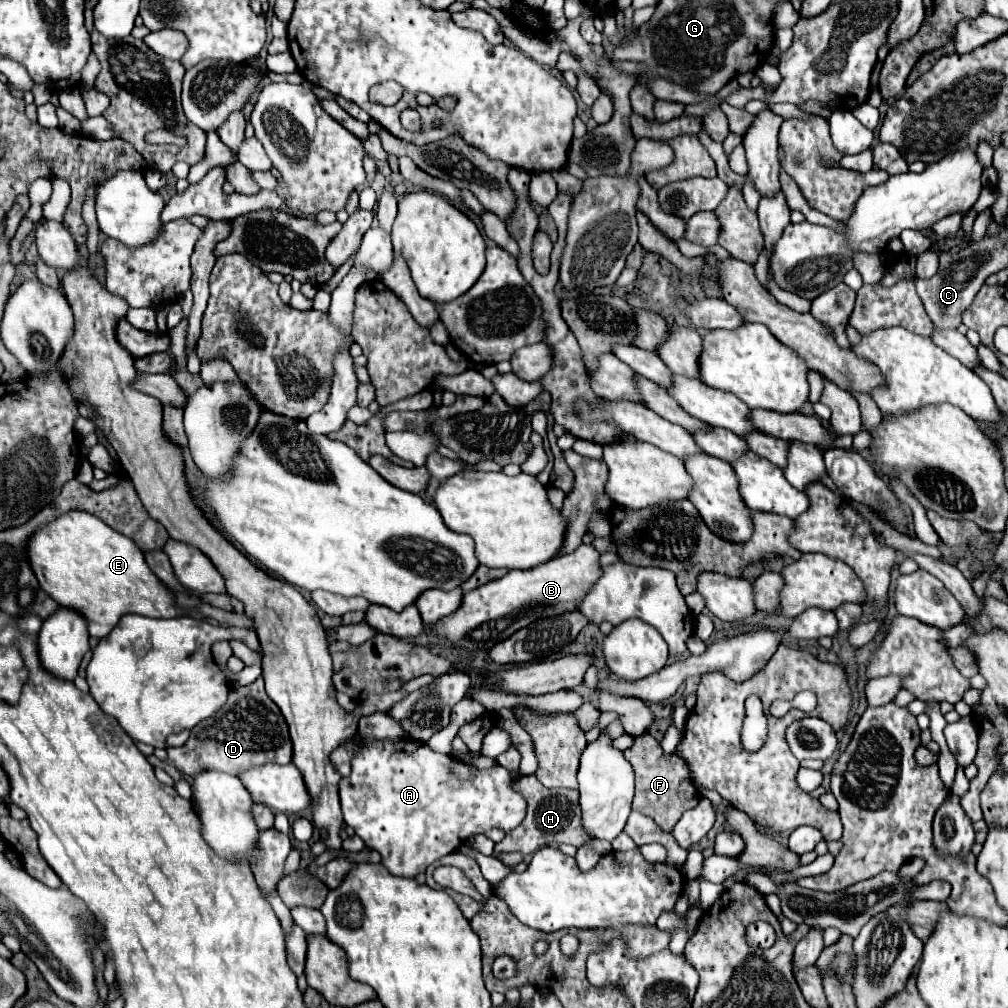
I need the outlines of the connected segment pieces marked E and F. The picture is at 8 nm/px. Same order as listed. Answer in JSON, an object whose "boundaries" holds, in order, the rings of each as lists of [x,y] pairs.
{"boundaries":[[[[74,510],[58,516],[56,520],[44,524],[42,528],[36,528],[34,536],[26,542],[26,554],[28,554],[28,564],[38,578],[40,588],[58,602],[62,608],[72,608],[78,614],[84,616],[88,624],[90,636],[104,638],[112,632],[112,628],[118,624],[122,614],[142,614],[150,618],[170,618],[170,614],[190,614],[198,620],[202,616],[194,610],[182,610],[176,606],[176,600],[172,594],[162,586],[162,582],[152,574],[148,568],[142,550],[126,536],[120,532],[114,532],[108,524],[98,520],[96,516],[90,516],[90,512]]],[[[648,732],[644,736],[634,738],[634,746],[624,754],[636,772],[636,796],[634,796],[632,810],[650,816],[664,832],[670,832],[676,824],[674,820],[678,820],[678,810],[676,810],[678,802],[682,804],[682,812],[694,808],[700,802],[700,794],[694,790],[686,766],[682,764],[680,758],[664,756],[660,742],[654,740]]]]}

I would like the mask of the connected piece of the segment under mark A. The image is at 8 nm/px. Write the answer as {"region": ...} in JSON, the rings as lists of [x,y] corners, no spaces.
{"region":[[[356,732],[346,742],[356,744],[358,748],[352,756],[350,776],[342,778],[338,784],[344,822],[354,828],[356,836],[360,836],[368,848],[380,852],[382,864],[394,876],[414,878],[416,874],[424,872],[434,860],[440,860],[442,856],[458,850],[466,838],[486,834],[492,828],[510,832],[518,824],[522,824],[526,816],[526,798],[518,790],[514,790],[514,780],[502,766],[476,768],[450,754],[436,752],[428,744],[404,738],[378,740],[364,738]]]}

